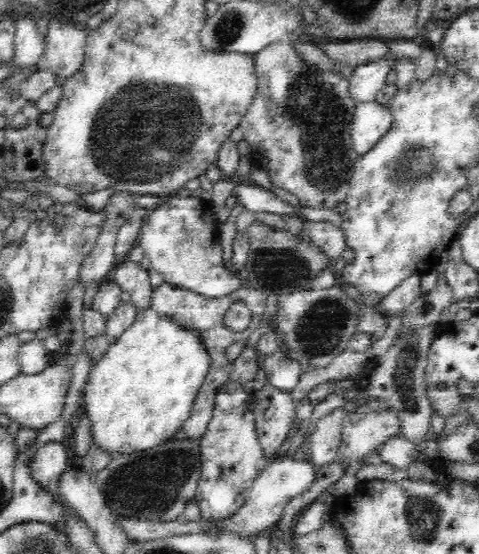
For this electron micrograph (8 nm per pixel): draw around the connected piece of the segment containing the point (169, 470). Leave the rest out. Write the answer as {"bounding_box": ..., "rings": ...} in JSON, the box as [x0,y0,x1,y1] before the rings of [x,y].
{"bounding_box":[89,439,200,522],"rings":[[[172,439],[140,451],[119,452],[101,470],[89,474],[103,503],[121,520],[173,522],[184,516],[186,503],[195,494],[200,466],[194,439]]]}

